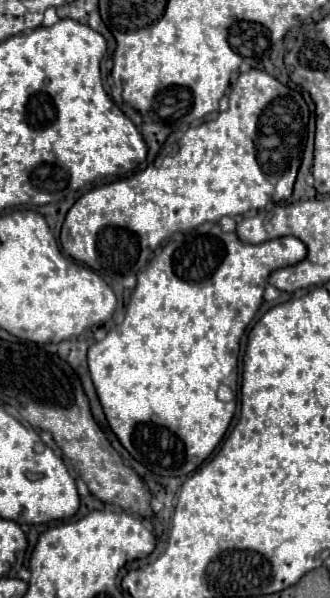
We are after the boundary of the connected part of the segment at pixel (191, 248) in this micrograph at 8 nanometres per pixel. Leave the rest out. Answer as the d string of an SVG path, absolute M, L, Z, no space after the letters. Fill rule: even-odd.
M206 223L206 225L198 227L198 229L192 229L192 231L186 231L186 233L176 233L172 237L172 241L162 249L160 255L150 255L148 265L140 273L136 273L137 283L132 291L125 288L123 277L118 277L112 283L106 281L112 287L118 299L116 313L114 313L110 321L102 323L104 325L96 328L94 340L93 337L87 336L88 329L84 329L80 335L74 335L70 339L80 337L80 339L86 339L90 345L94 342L92 347L88 349L88 369L90 369L90 377L94 381L100 405L104 409L104 415L106 415L106 421L108 421L110 429L114 431L118 441L124 445L124 449L138 463L142 463L146 469L150 469L156 475L188 475L188 473L196 471L202 465L202 461L214 451L214 447L222 441L222 437L224 437L224 433L226 433L226 429L228 429L228 425L230 425L236 411L235 399L240 337L246 331L248 323L254 319L254 315L256 315L256 311L258 311L258 307L262 303L262 293L264 293L264 287L268 283L268 275L274 269L300 263L304 257L306 257L304 243L300 239L292 237L292 235L270 239L270 241L264 241L264 243L258 243L258 245L250 245L250 243L242 243L236 233L224 233L218 223Z

